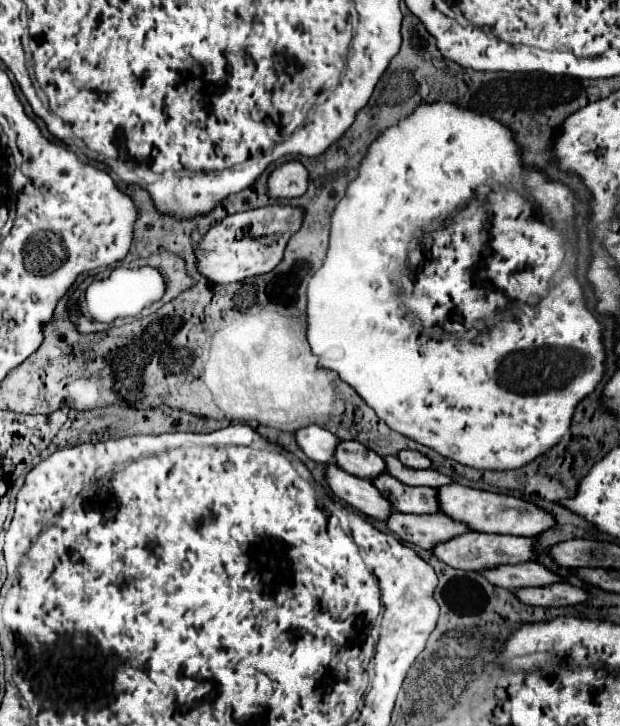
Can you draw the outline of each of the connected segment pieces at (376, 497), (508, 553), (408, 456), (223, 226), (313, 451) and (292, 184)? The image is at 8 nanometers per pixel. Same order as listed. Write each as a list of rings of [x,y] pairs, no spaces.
[[[334,463],[326,465],[324,477],[326,477],[330,491],[338,499],[342,499],[348,505],[352,505],[354,509],[358,509],[362,515],[384,521],[392,513],[392,505],[374,489],[374,485],[368,479],[350,475]]]
[[[462,533],[454,539],[438,543],[438,547],[432,549],[432,555],[440,559],[442,563],[454,567],[454,569],[464,569],[464,571],[482,571],[490,569],[496,565],[504,563],[522,563],[522,561],[532,561],[534,559],[534,539],[528,537],[514,537],[514,535],[488,535],[488,533]]]
[[[400,451],[398,453],[398,459],[406,465],[406,467],[410,467],[410,469],[428,469],[432,463],[430,463],[430,459],[428,457],[424,457],[422,453],[418,453],[418,451]]]
[[[266,205],[260,209],[228,215],[220,223],[210,227],[202,237],[202,241],[194,245],[196,269],[212,285],[228,285],[228,283],[238,283],[246,277],[264,275],[282,261],[284,247],[290,235],[300,229],[300,223],[302,223],[302,209],[284,205]]]
[[[318,425],[302,427],[294,433],[294,437],[296,437],[296,443],[300,445],[300,449],[306,453],[306,457],[310,457],[316,463],[330,463],[332,451],[340,441],[336,435],[332,435],[330,431],[318,427]]]
[[[300,161],[278,165],[268,177],[268,197],[294,199],[308,189],[308,171]]]

